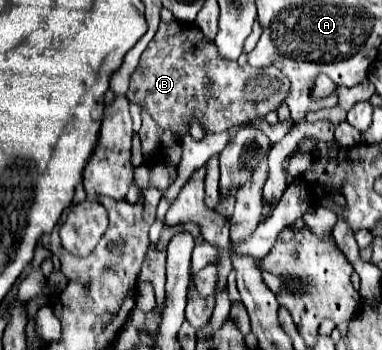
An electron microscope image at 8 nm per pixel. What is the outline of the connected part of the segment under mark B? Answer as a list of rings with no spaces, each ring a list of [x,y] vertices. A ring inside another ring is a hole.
[[[174,21],[174,25],[170,27],[160,27],[158,33],[154,35],[154,39],[150,41],[150,45],[146,47],[146,51],[140,57],[140,65],[138,69],[132,73],[130,79],[130,89],[128,89],[128,99],[140,107],[146,107],[150,111],[150,115],[156,119],[156,123],[162,129],[172,129],[176,131],[176,137],[180,139],[184,135],[182,125],[196,115],[202,123],[202,127],[210,133],[222,133],[234,125],[242,125],[248,119],[256,119],[256,117],[264,117],[270,111],[276,111],[282,103],[286,103],[288,95],[290,95],[290,81],[288,77],[278,69],[278,67],[260,67],[254,69],[250,65],[240,67],[236,61],[226,61],[218,57],[218,51],[212,43],[204,41],[200,29],[194,23],[178,23]],[[210,83],[210,91],[206,91],[204,87]]]

